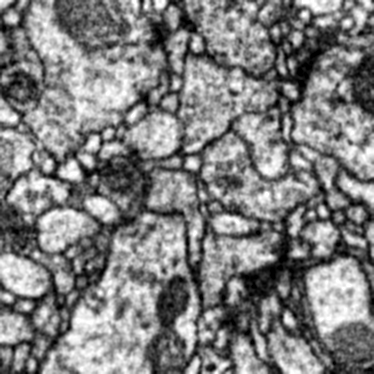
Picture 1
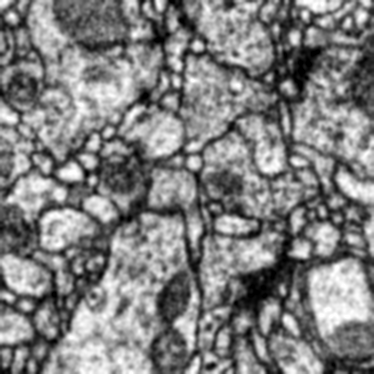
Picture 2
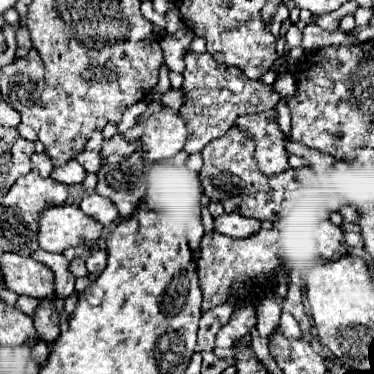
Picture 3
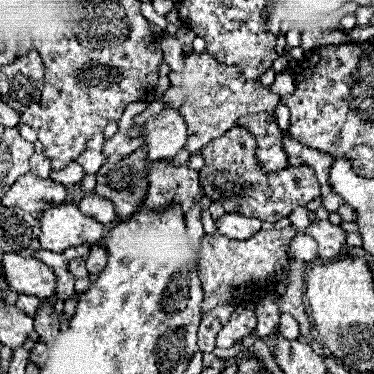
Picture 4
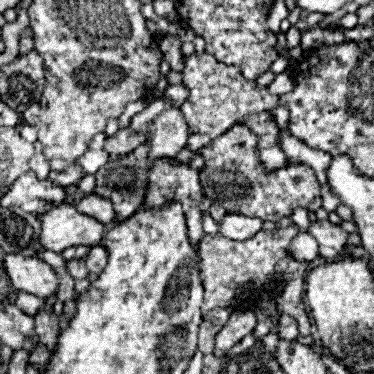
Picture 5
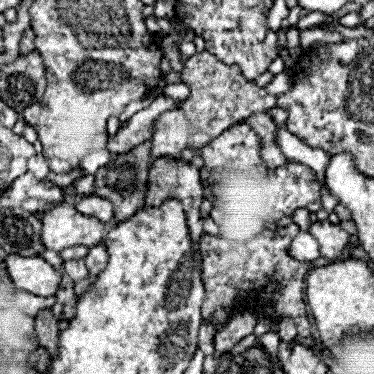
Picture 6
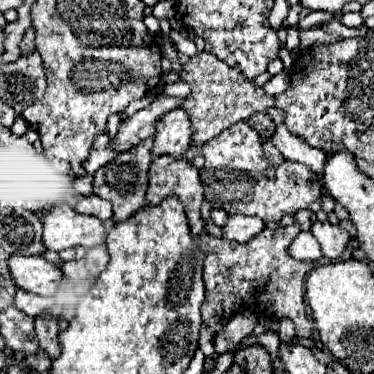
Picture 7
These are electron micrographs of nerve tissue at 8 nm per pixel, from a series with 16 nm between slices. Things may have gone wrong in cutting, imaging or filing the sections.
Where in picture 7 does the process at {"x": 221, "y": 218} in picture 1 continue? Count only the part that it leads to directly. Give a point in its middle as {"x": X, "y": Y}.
{"x": 240, "y": 229}

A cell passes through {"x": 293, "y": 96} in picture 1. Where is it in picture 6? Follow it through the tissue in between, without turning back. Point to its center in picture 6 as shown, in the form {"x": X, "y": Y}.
{"x": 282, "y": 83}

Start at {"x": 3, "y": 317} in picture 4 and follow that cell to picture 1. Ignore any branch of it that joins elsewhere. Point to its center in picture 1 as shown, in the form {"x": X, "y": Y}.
{"x": 3, "y": 327}

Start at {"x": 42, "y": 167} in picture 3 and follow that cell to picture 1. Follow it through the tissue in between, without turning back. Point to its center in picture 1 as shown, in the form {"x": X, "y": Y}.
{"x": 45, "y": 160}

